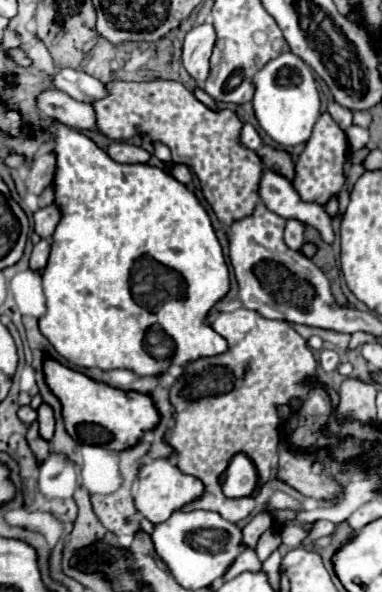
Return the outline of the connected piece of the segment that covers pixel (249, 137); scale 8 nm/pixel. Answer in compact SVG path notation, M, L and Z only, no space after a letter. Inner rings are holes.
M244 124L244 126L242 126L240 144L244 144L244 146L250 148L250 150L256 150L256 148L262 144L262 140L260 140L260 136L258 136L258 132L254 130L252 124Z

